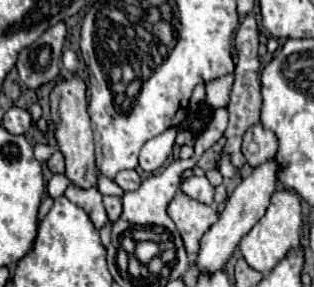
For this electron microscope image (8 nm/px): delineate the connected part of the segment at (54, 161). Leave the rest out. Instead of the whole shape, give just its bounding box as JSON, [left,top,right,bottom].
[48,150,66,174]

